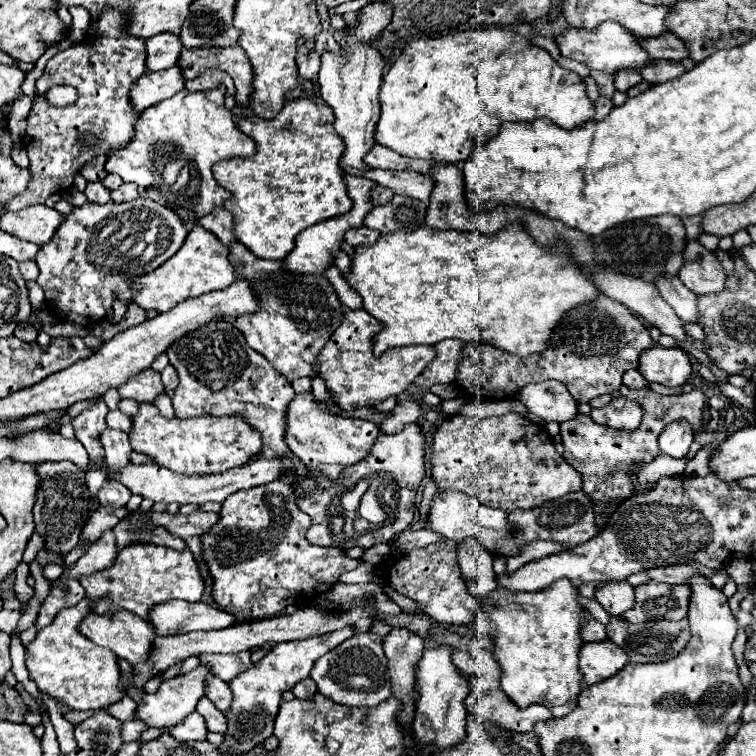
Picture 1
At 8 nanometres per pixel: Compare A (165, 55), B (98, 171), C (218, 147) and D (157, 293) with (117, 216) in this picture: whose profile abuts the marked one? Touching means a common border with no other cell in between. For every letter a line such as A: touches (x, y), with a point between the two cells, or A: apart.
A: apart
B: apart
C: touches (165, 207)
D: touches (160, 265)

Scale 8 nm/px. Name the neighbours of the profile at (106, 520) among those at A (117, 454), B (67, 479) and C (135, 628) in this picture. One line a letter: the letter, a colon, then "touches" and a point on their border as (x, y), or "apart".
A: apart
B: touches (84, 527)
C: apart

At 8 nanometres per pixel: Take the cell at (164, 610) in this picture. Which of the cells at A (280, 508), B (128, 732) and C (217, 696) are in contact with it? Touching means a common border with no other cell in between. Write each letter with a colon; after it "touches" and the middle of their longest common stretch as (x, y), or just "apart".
A: touches (229, 613)
B: apart
C: apart

